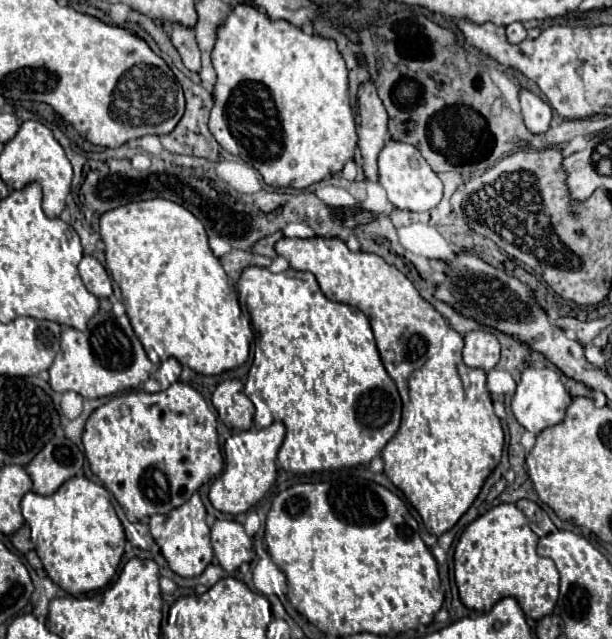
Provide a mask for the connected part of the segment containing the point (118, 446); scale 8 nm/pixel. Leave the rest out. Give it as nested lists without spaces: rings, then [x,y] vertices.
[[[181,381],[173,383],[167,391],[133,391],[109,399],[87,419],[83,447],[91,471],[113,493],[131,523],[147,523],[151,515],[169,513],[183,505],[205,481],[217,477],[223,469],[223,455],[217,445],[217,419],[207,407],[203,395]]]

